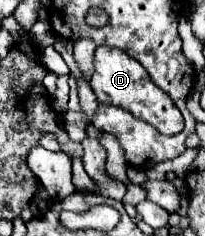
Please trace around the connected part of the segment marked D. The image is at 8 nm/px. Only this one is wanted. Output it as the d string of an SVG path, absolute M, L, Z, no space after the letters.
M99 46L95 50L95 72L91 76L91 88L97 96L99 104L105 106L119 106L137 118L143 118L151 126L155 126L161 134L179 134L183 130L183 116L179 108L171 102L171 98L159 90L147 70L131 56L127 56L123 50Z

